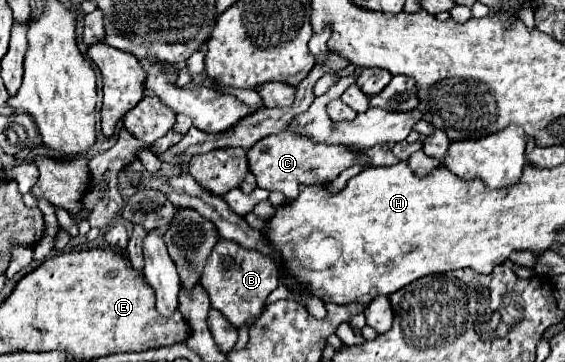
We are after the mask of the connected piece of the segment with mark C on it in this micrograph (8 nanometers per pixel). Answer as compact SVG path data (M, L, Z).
M289 133L269 135L255 143L247 151L249 169L257 177L257 185L269 191L281 191L287 199L297 197L297 185L313 185L333 181L341 171L353 167L357 163L357 155L343 145L313 145L313 141L305 141L303 137L289 137Z

